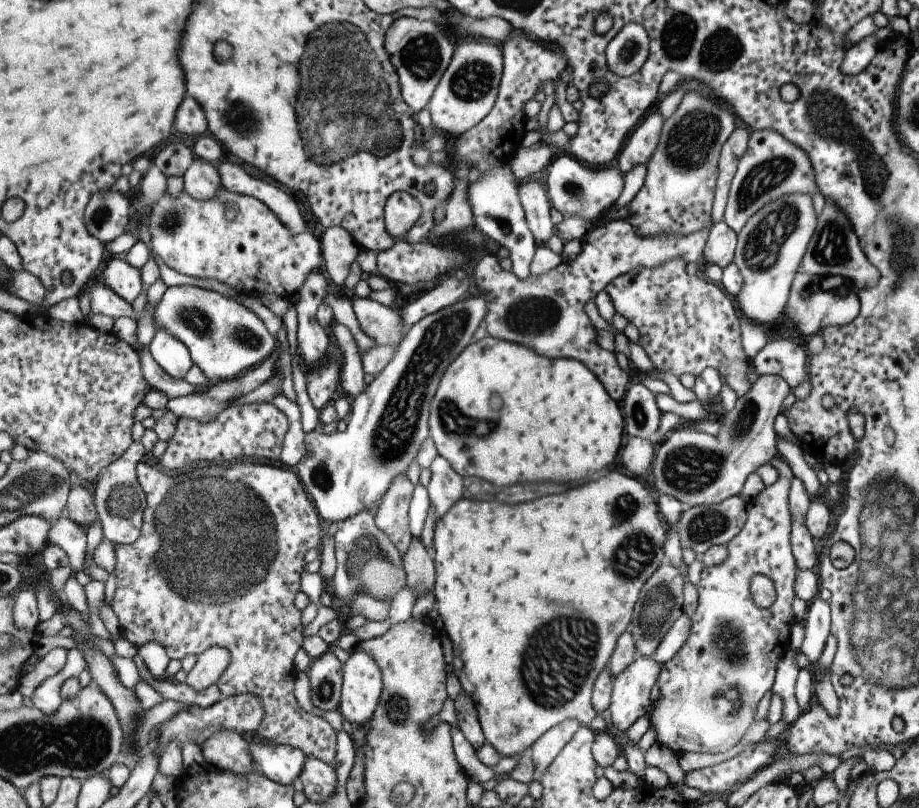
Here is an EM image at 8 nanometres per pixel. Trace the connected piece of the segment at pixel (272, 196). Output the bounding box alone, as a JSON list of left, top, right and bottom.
[217,162,309,236]

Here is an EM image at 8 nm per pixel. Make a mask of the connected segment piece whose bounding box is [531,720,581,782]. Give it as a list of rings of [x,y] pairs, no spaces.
[[[565,720],[559,726],[555,726],[553,730],[549,730],[549,734],[545,734],[533,748],[531,748],[531,756],[535,760],[537,766],[537,776],[535,782],[541,782],[543,776],[547,774],[547,770],[553,766],[553,762],[559,758],[559,752],[571,742],[575,730],[581,724],[577,720]]]

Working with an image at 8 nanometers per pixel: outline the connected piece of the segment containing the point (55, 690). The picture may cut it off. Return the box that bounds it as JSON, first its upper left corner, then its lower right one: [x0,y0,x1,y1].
[29,648,87,716]

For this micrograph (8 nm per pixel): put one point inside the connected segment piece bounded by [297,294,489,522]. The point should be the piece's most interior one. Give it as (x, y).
(347, 473)

